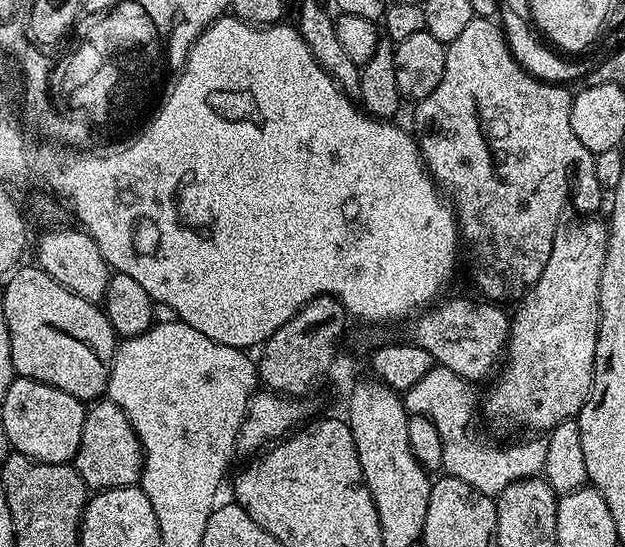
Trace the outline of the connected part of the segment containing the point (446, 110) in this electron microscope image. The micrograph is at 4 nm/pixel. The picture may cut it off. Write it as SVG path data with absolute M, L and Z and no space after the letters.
M474 17L471 22L463 29L461 36L457 36L457 40L453 40L447 46L447 59L445 60L445 76L441 76L441 84L437 84L437 88L433 88L433 92L429 92L429 96L425 96L420 100L419 103L414 107L415 110L415 126L413 125L414 133L417 135L417 141L419 143L419 153L423 155L423 162L427 165L427 170L431 174L431 177L435 179L436 186L439 187L440 191L445 195L446 201L450 203L455 212L455 220L459 223L459 237L462 245L465 247L465 258L471 261L471 278L475 281L475 286L480 290L484 299L490 300L496 304L507 304L510 298L518 299L520 296L527 293L531 289L531 285L537 281L541 276L541 272L545 272L545 264L549 260L549 252L553 248L553 236L555 235L555 229L561 224L561 218L559 213L567 206L567 201L570 200L577 209L583 210L579 212L595 212L599 206L599 196L601 196L601 189L597 182L597 175L594 172L594 162L596 155L589 152L589 148L585 148L585 144L581 144L581 140L577 140L577 136L573 136L573 124L569 124L569 112L571 111L571 100L573 97L572 91L563 84L552 84L546 81L539 81L533 75L523 70L519 66L519 62L514 56L511 55L510 48L507 46L507 36L503 32L503 28L498 21L489 19Z

